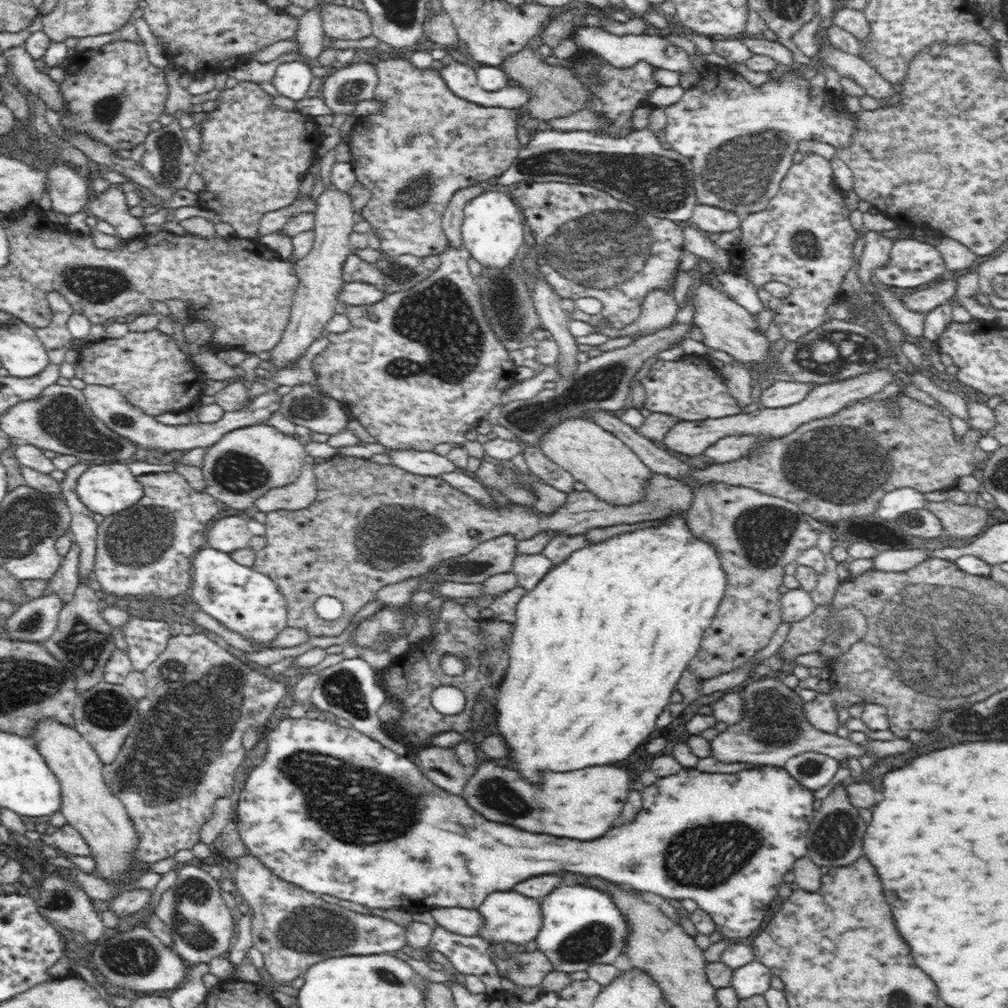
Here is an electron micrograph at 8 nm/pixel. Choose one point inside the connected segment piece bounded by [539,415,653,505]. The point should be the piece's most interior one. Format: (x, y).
(609, 469)

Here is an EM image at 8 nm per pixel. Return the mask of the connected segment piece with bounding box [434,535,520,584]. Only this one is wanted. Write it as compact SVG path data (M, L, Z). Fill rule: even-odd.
M503 535L480 544L465 556L447 558L434 570L447 582L483 584L495 574L512 571L519 546L516 537Z

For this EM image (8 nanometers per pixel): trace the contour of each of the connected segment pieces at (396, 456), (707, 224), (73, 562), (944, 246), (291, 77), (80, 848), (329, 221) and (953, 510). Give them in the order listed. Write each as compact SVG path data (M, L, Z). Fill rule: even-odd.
M391 450L389 456L397 467L420 476L438 477L461 470L447 456L434 451Z
M699 202L692 208L690 222L696 224L703 232L713 233L714 236L722 232L730 232L741 226L738 214L732 210L716 208Z
M72 538L70 550L63 557L56 575L49 580L52 593L58 595L64 604L68 603L74 597L80 578L80 545Z
M939 236L929 239L936 250L942 255L947 270L952 272L960 272L976 267L978 262L977 254L974 254L968 247L961 242L950 238L949 236Z
M292 60L279 64L276 68L273 82L273 88L289 99L302 100L306 99L308 88L317 70L311 63Z
M70 825L51 828L42 833L40 843L48 852L61 855L90 856L88 843L80 837L80 833Z
M329 187L318 196L315 210L315 241L312 250L295 263L298 286L291 306L291 315L282 338L271 349L271 363L278 368L290 364L316 340L326 334L327 323L336 314L341 305L338 298L341 286L346 283L343 279L343 266L346 257L350 255L352 246L349 236L358 217L352 207L352 200L348 193L342 193Z
M950 499L942 502L927 501L924 508L936 515L945 531L945 538L966 539L979 536L987 526L988 514L981 503L958 505Z

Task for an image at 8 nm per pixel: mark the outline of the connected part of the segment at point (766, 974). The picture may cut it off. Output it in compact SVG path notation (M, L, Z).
M754 960L733 969L731 987L740 999L746 999L748 996L765 993L771 987L773 976L773 972L766 964Z

